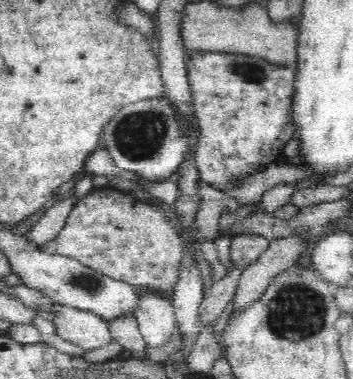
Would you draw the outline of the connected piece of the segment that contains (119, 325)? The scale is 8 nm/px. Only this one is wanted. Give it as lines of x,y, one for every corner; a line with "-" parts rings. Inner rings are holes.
131,312
109,320
110,338
115,339
119,344
123,345
125,350
132,354
132,358
145,359
146,354
144,348
146,342
139,331
136,317

